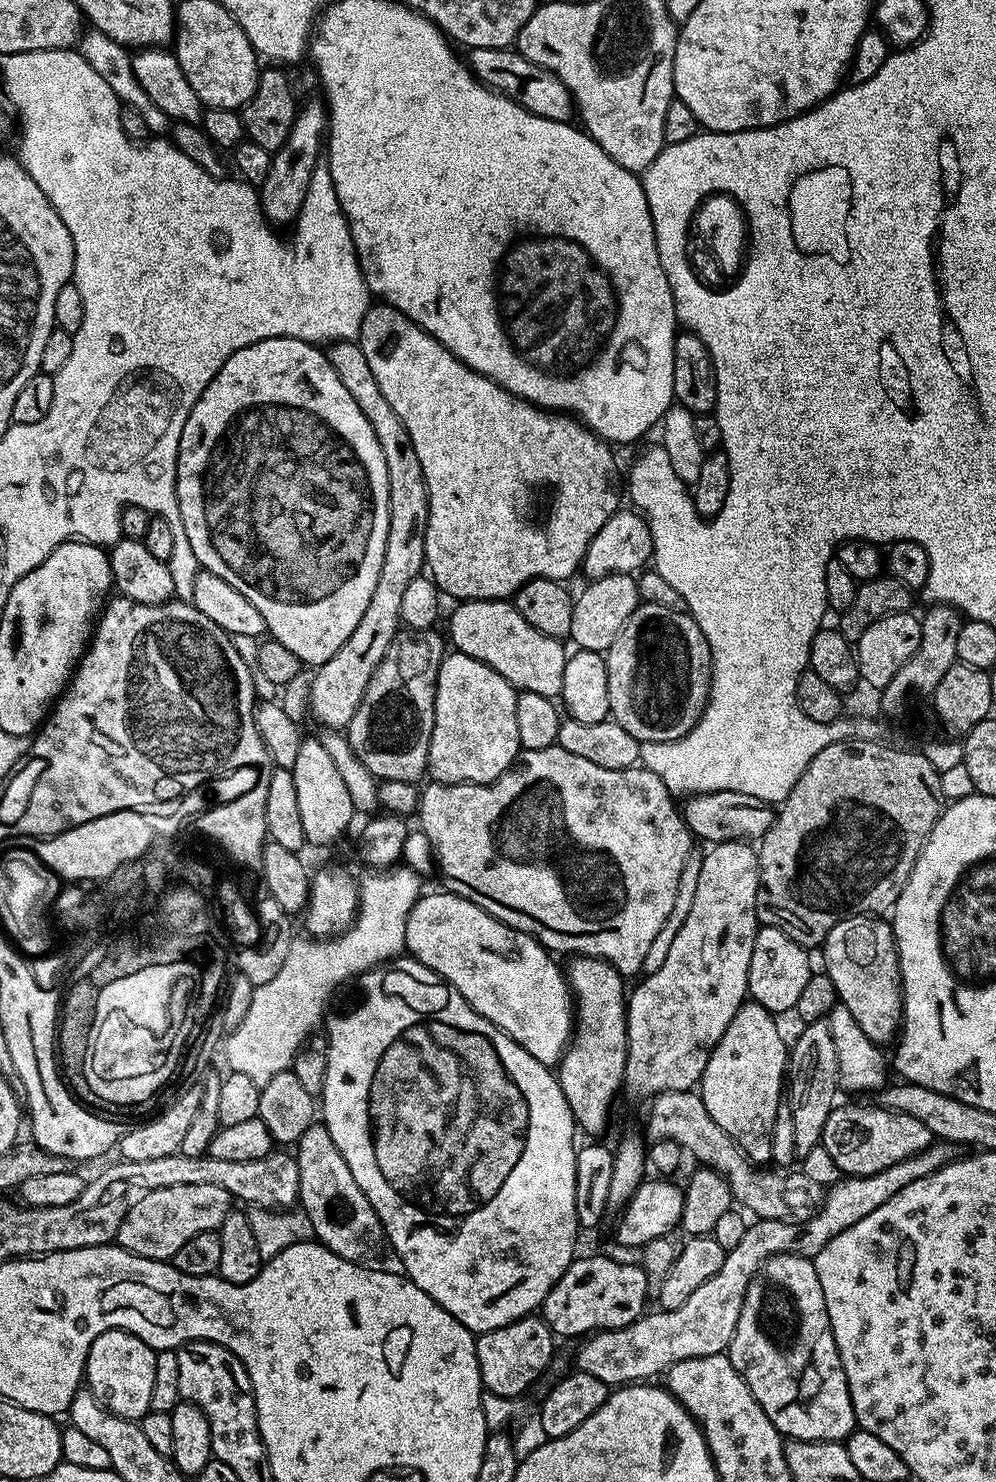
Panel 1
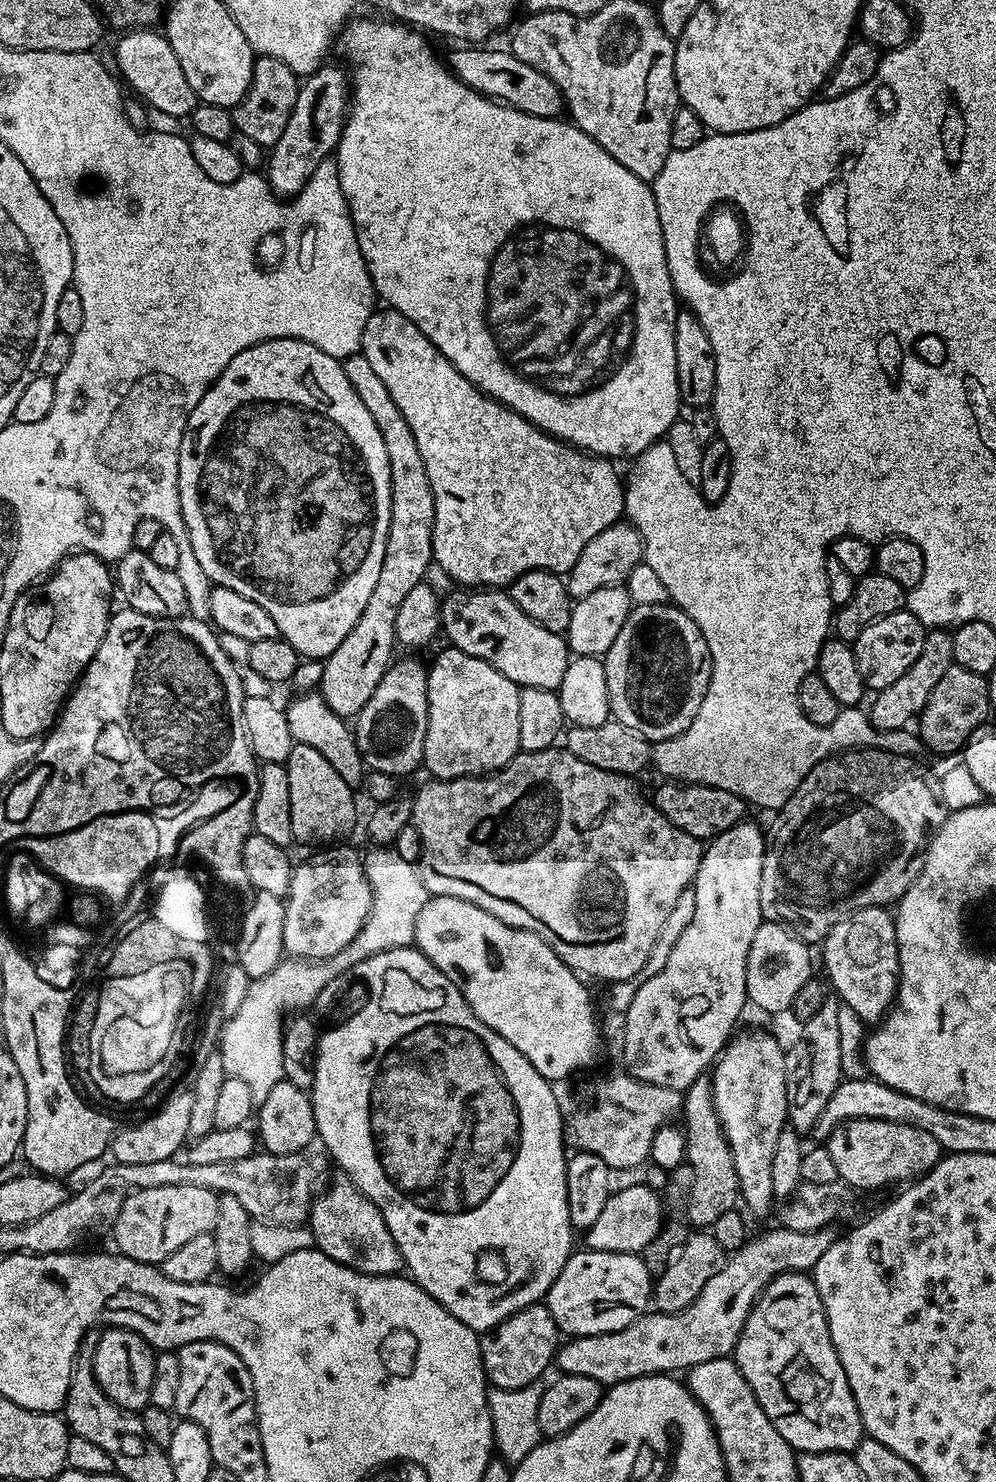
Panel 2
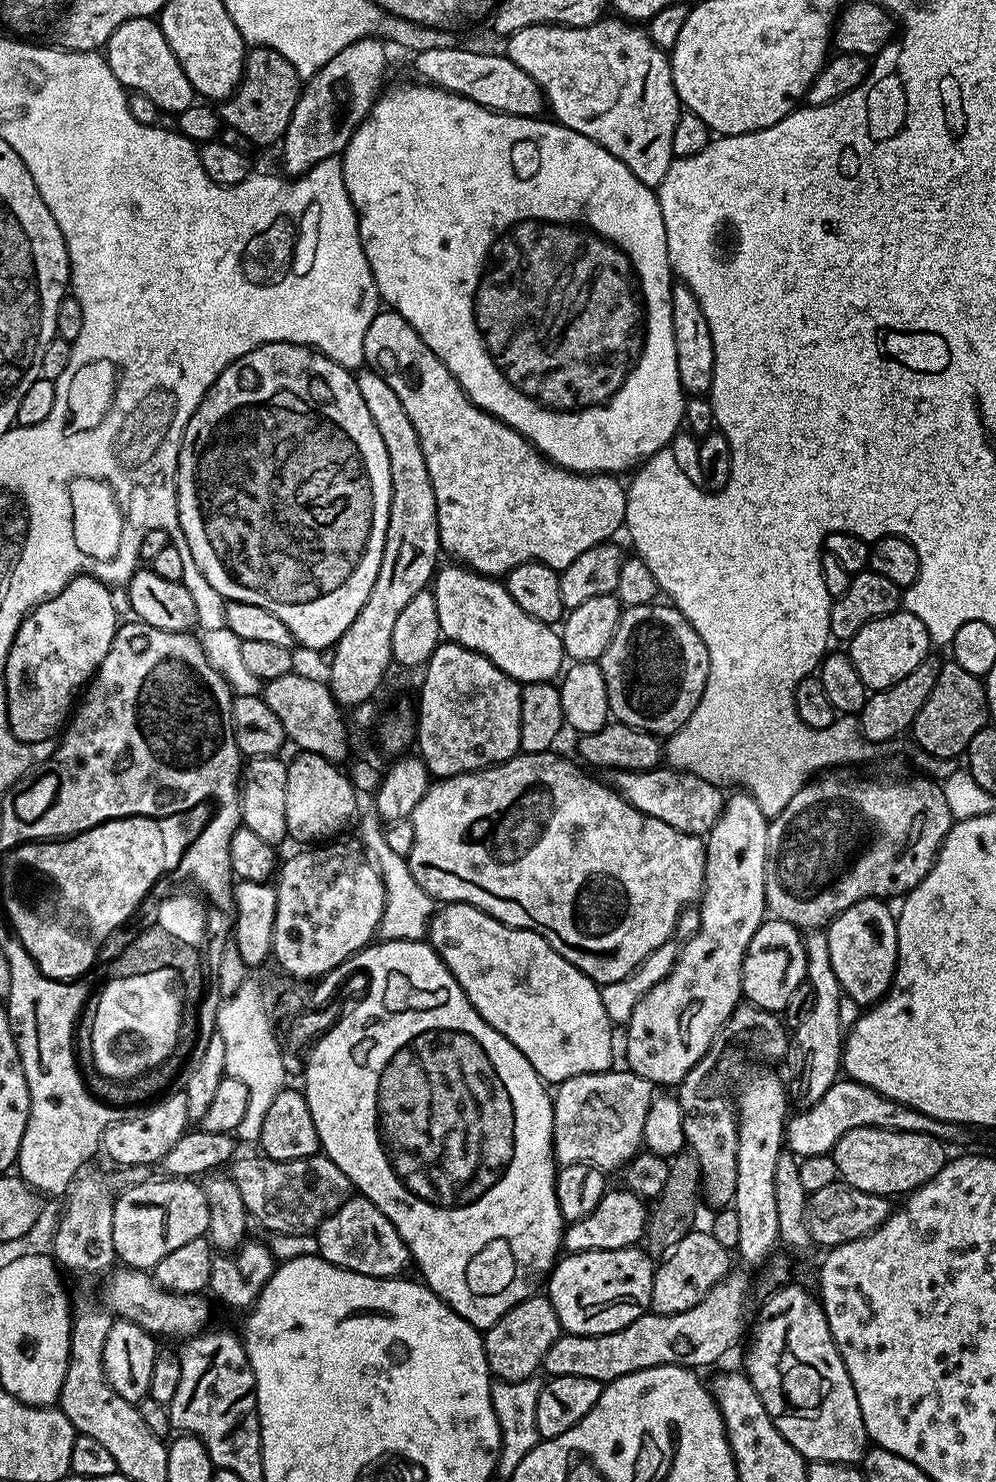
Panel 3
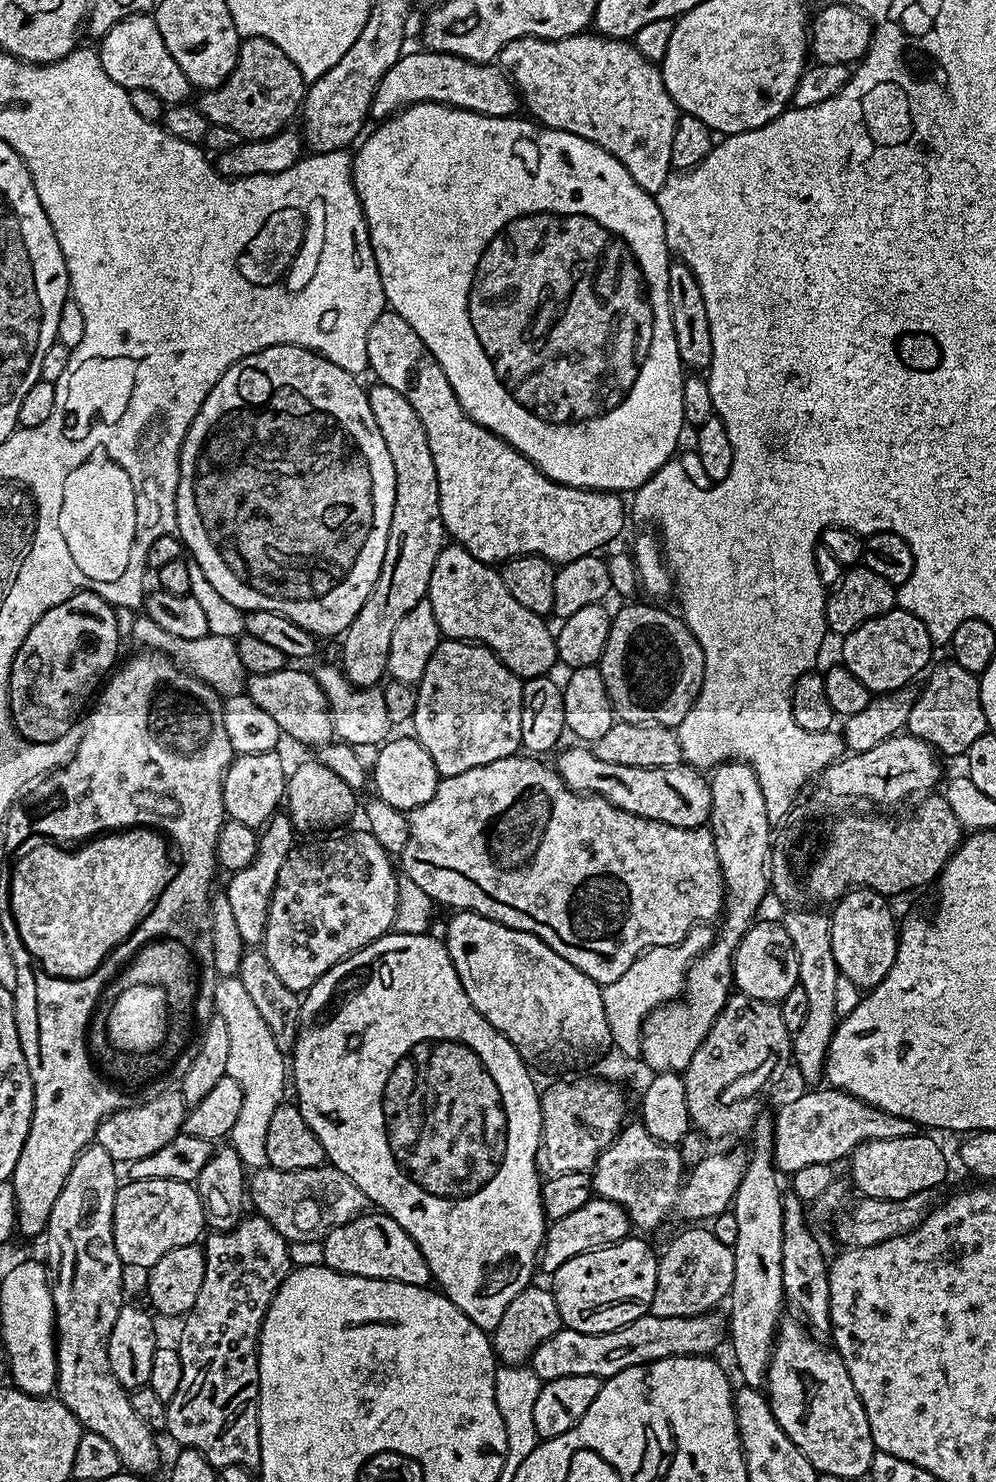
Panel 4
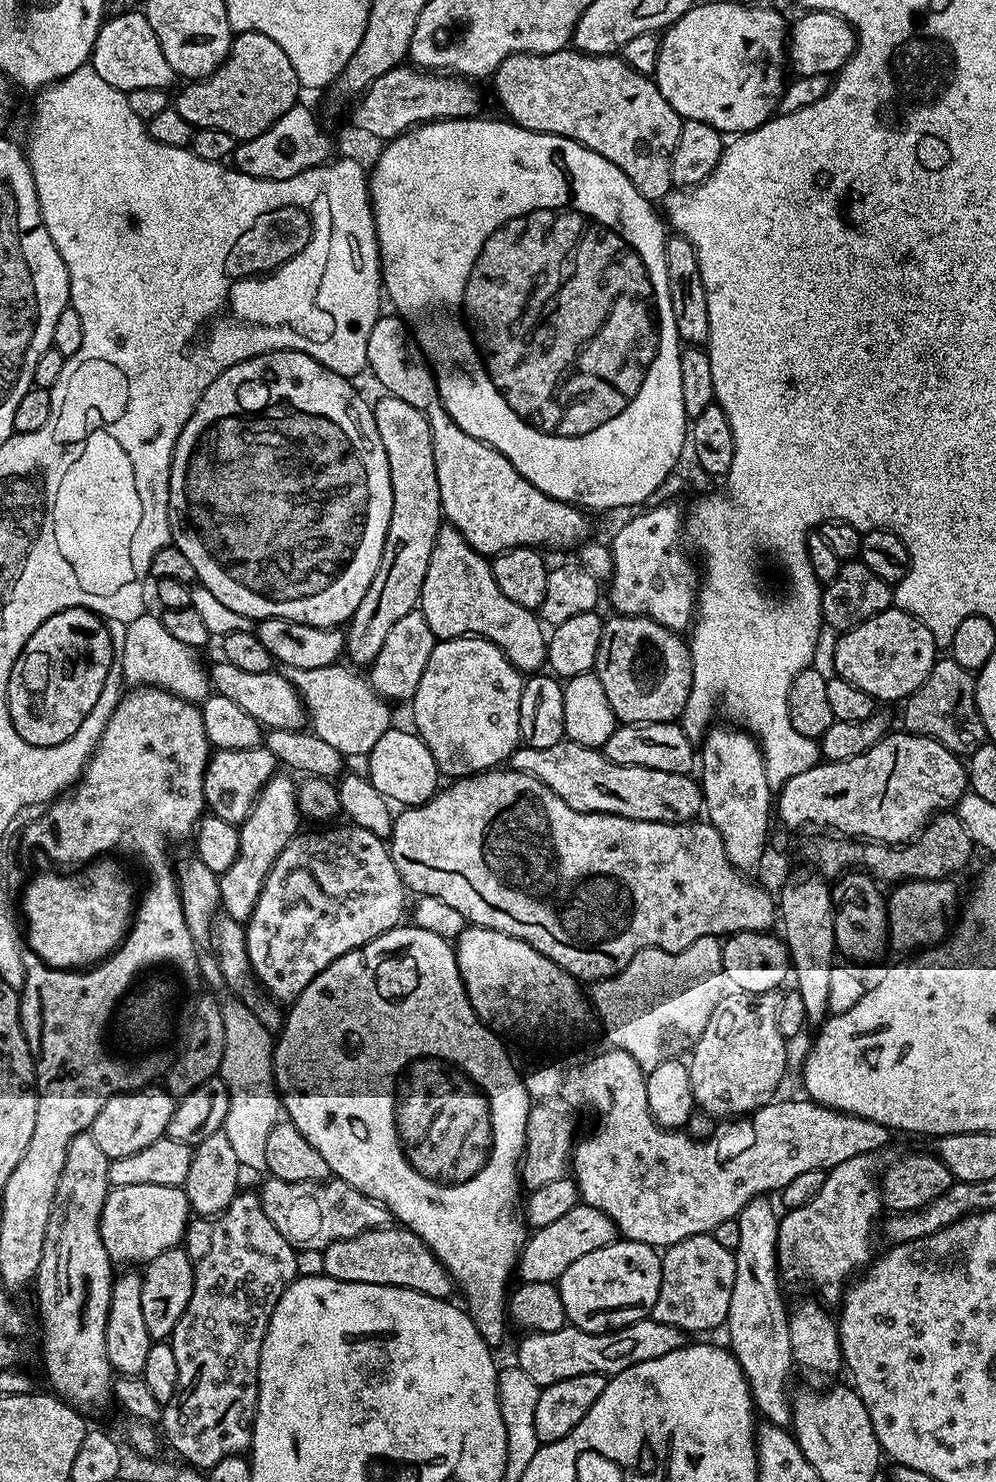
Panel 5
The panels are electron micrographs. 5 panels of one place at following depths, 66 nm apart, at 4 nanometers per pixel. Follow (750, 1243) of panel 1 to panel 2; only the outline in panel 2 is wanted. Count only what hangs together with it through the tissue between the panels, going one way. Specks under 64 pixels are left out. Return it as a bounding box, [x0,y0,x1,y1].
[555,1226,838,1386]

